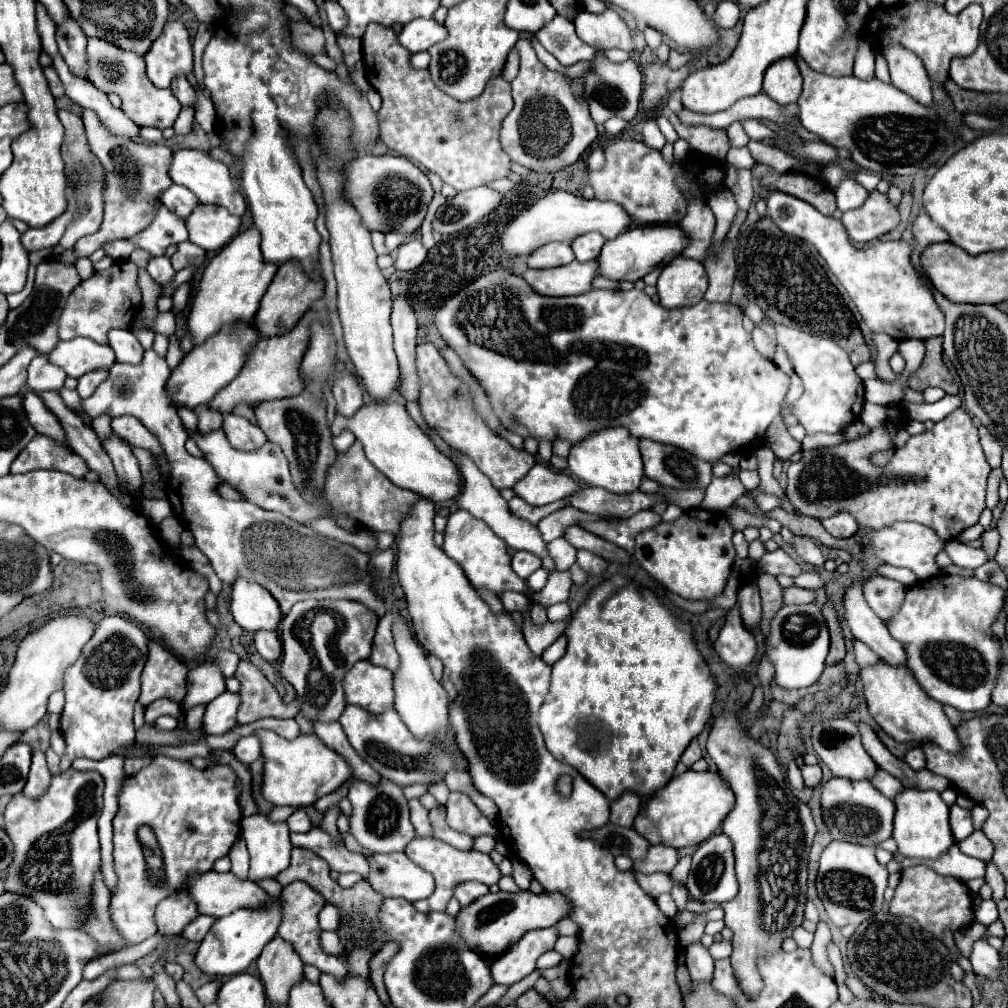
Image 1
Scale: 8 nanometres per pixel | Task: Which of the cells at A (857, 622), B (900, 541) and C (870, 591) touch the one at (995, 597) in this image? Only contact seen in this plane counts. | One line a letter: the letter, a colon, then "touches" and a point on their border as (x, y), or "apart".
A: touches (898, 641)
B: touches (931, 576)
C: touches (900, 607)

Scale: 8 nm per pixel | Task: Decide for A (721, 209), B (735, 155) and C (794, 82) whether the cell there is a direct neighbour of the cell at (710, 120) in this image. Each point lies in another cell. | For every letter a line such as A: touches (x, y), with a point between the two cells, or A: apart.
A: apart
B: apart
C: touches (775, 100)

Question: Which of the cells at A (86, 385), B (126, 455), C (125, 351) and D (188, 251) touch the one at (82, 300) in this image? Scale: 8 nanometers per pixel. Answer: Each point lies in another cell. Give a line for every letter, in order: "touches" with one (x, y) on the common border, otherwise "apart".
A: apart
B: apart
C: touches (114, 329)
D: apart

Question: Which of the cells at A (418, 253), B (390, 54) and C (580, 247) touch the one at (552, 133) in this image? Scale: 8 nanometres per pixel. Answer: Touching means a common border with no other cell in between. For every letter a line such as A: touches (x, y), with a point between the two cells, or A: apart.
A: apart
B: touches (501, 124)
C: apart

